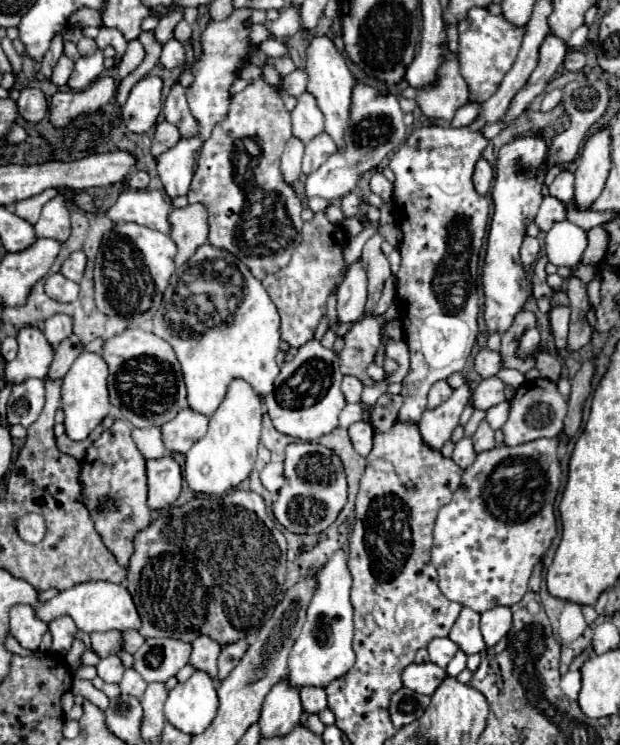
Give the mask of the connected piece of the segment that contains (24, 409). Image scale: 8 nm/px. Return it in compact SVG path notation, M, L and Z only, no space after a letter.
M26 379L26 383L16 383L8 399L8 421L10 425L32 425L44 407L44 381Z

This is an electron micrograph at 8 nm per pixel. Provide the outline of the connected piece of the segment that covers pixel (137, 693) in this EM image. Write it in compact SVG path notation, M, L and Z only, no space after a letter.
M126 669L124 677L122 677L122 681L120 681L120 689L122 689L122 693L140 699L140 697L144 695L146 681L144 681L142 675L138 675L134 669Z

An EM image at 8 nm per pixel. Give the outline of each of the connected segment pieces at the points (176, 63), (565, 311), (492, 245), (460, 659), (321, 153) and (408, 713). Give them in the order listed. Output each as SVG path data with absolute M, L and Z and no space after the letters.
M170 39L162 45L162 55L160 55L160 63L166 67L166 69L174 69L174 67L180 67L184 65L184 47L178 39Z
M568 305L552 307L552 309L550 309L550 327L552 327L554 341L556 341L556 347L558 347L558 349L566 347L568 325L570 325L570 307L568 307Z
M542 133L516 137L514 141L506 143L498 153L496 183L492 187L494 215L490 221L488 249L486 249L484 269L482 269L484 319L488 325L488 331L504 333L512 325L514 315L522 309L522 305L530 295L528 279L526 279L526 273L522 271L518 249L522 245L522 239L526 237L528 223L532 223L542 203L540 191L546 175L546 155L548 155L548 143Z
M458 651L456 655L454 655L454 659L448 663L448 675L452 675L452 677L456 677L462 669L466 669L466 653L464 651Z
M326 131L322 135L316 135L310 143L306 143L302 171L306 175L314 173L334 151L336 151L336 143L330 139L330 135L326 135Z
M406 687L398 689L392 699L390 699L390 717L396 729L416 721L422 717L424 709L428 707L430 697L428 695L418 695Z

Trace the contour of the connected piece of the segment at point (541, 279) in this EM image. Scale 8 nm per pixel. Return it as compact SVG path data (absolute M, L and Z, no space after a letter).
M542 255L538 261L536 261L536 267L534 267L534 277L532 277L532 297L534 299L540 299L540 297L546 297L546 295L552 295L552 287L546 283L546 263L548 259Z

